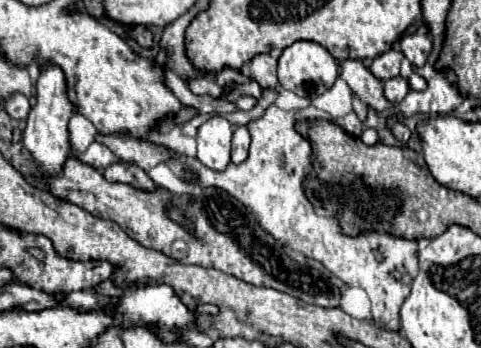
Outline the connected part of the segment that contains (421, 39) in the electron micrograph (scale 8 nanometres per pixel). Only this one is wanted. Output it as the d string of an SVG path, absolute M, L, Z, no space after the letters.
M410 34L400 40L400 50L414 66L422 66L432 50L432 40L426 34Z

